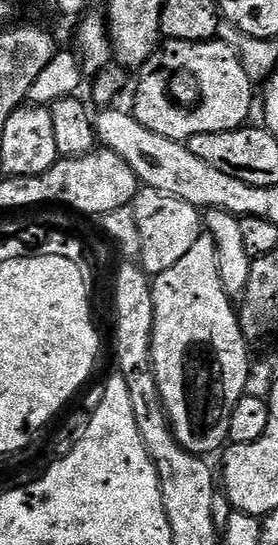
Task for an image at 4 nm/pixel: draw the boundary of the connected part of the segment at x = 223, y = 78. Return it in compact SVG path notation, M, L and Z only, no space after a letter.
M218 38L210 39L207 43L165 39L144 67L140 68L139 75L141 80L138 81L137 92L133 95L131 113L137 118L139 125L147 125L151 133L159 133L168 139L188 141L191 137L203 133L236 131L250 122L255 83L243 69L243 61L237 55L236 48Z

